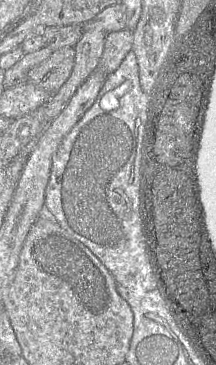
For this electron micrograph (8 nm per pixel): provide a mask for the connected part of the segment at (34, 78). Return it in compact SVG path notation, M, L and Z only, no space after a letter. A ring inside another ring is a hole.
M63 47L30 70L28 81L42 88L49 94L55 94L70 76L74 66L73 47Z

